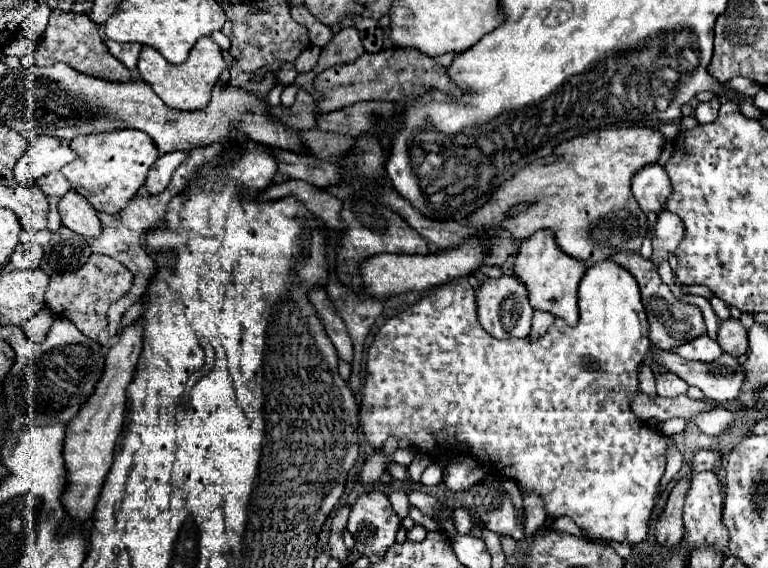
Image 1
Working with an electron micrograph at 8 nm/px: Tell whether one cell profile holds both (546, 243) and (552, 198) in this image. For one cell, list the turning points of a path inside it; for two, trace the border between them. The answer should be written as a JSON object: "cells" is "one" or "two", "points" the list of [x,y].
{"cells":"two","points":[[521,241],[529,238],[538,230],[553,230],[560,250],[589,265]]}

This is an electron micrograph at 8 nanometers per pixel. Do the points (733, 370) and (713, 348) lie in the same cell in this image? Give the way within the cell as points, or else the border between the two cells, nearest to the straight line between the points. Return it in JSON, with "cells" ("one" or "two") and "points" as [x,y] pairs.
{"cells":"two","points":[[676,351],[676,354],[681,355],[684,360],[701,363],[714,362],[723,353]]}

